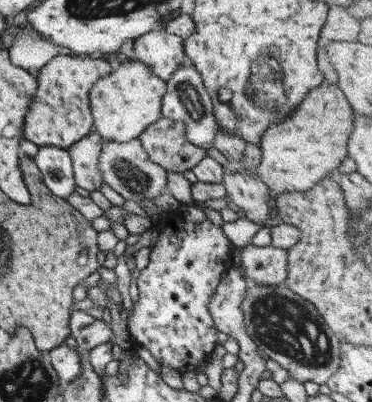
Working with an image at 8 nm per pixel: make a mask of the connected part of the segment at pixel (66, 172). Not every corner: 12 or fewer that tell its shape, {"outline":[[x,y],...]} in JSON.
{"outline":[[38,146],[33,157],[44,184],[67,199],[76,181],[65,148]]}

